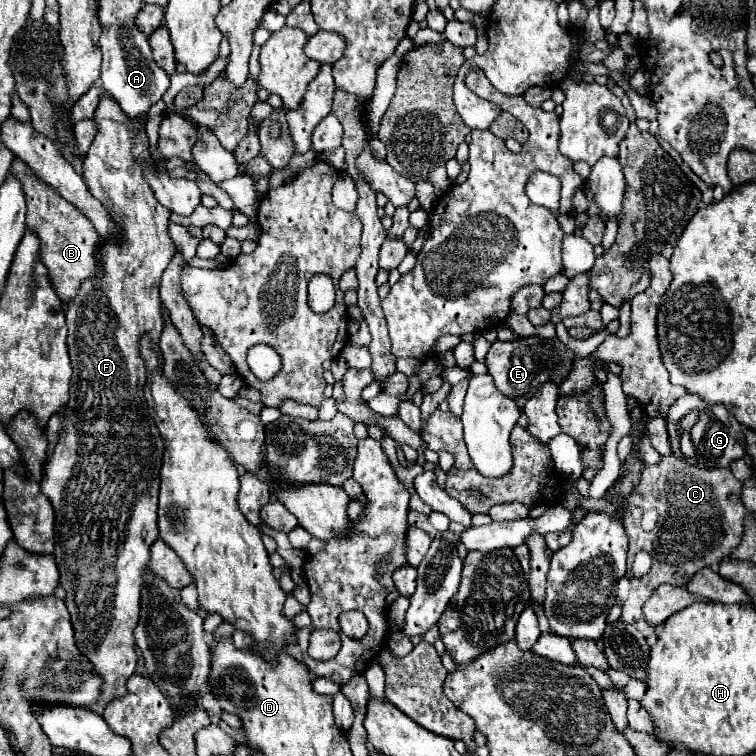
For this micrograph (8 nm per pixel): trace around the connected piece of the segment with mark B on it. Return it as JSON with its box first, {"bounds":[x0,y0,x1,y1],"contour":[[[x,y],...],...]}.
{"bounds":[10,157,98,303],"contour":[[[14,157],[10,171],[24,187],[26,227],[30,231],[34,231],[40,239],[40,257],[42,257],[42,263],[48,267],[52,287],[56,289],[60,299],[64,303],[68,303],[76,295],[80,281],[84,281],[84,279],[88,279],[88,275],[96,273],[98,233],[92,227],[90,219],[86,219],[80,211],[76,211],[76,207],[70,207],[70,203],[60,199],[60,195],[56,195],[56,191],[52,191],[52,187],[48,187],[44,181],[40,181],[36,175],[32,175],[32,171],[28,169],[28,165],[22,159]]]}

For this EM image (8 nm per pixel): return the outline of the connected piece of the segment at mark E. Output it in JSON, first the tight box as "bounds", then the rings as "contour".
{"bounds":[486,337,576,407],"contour":[[[518,337],[514,341],[494,341],[488,355],[486,367],[494,379],[494,385],[500,393],[516,399],[520,407],[538,391],[538,387],[546,381],[566,381],[576,355],[558,339],[544,339],[544,337]]]}

